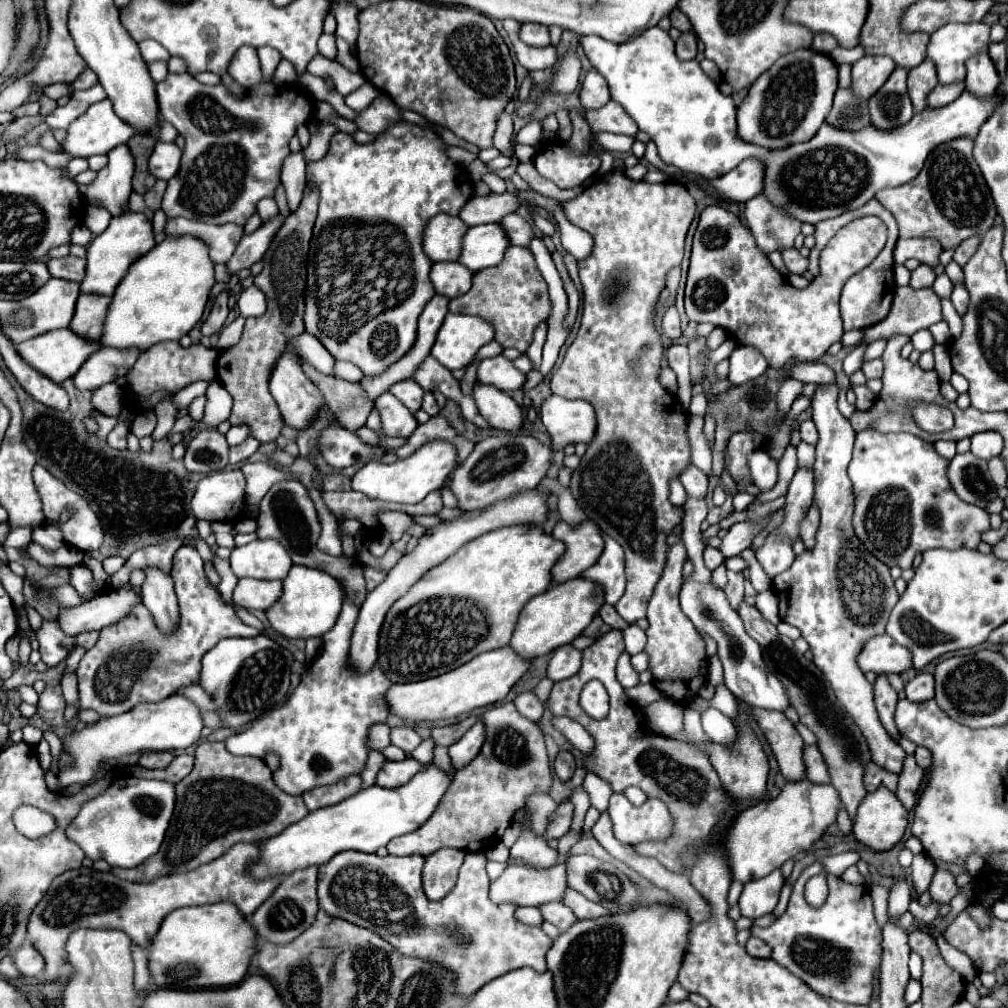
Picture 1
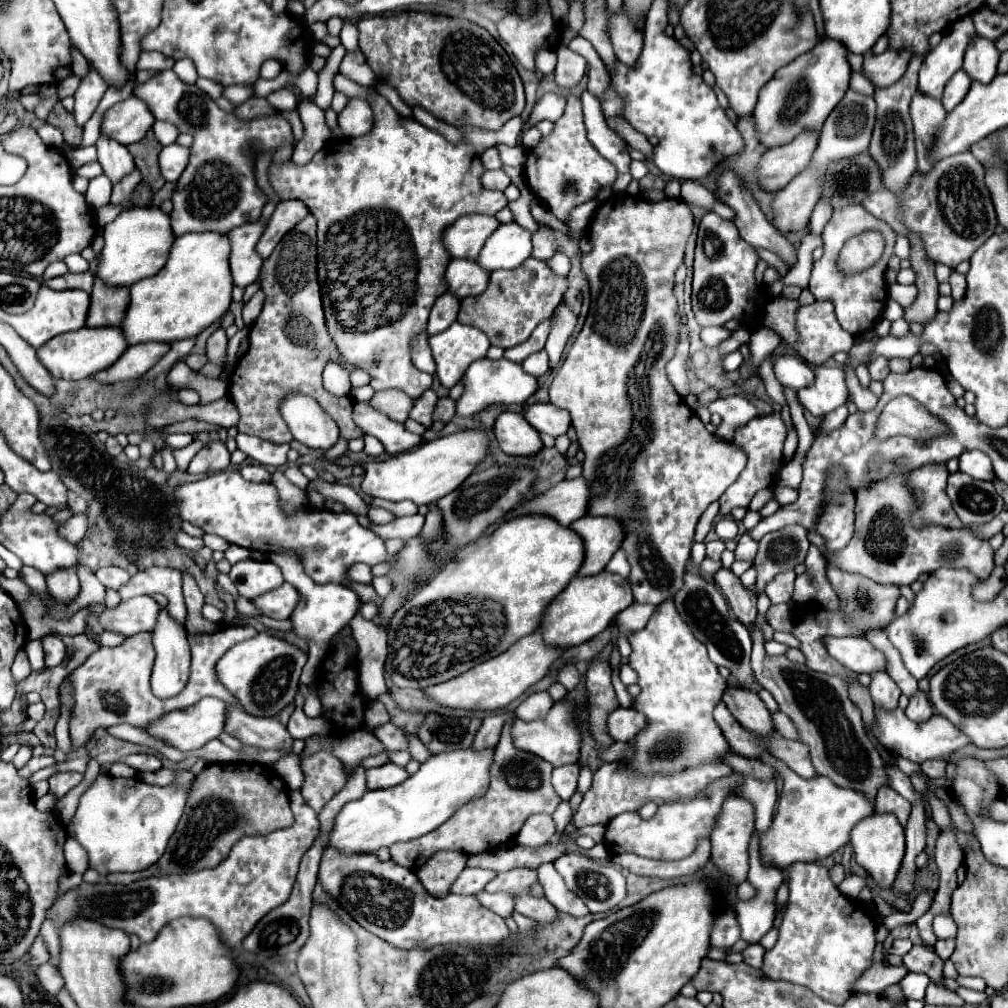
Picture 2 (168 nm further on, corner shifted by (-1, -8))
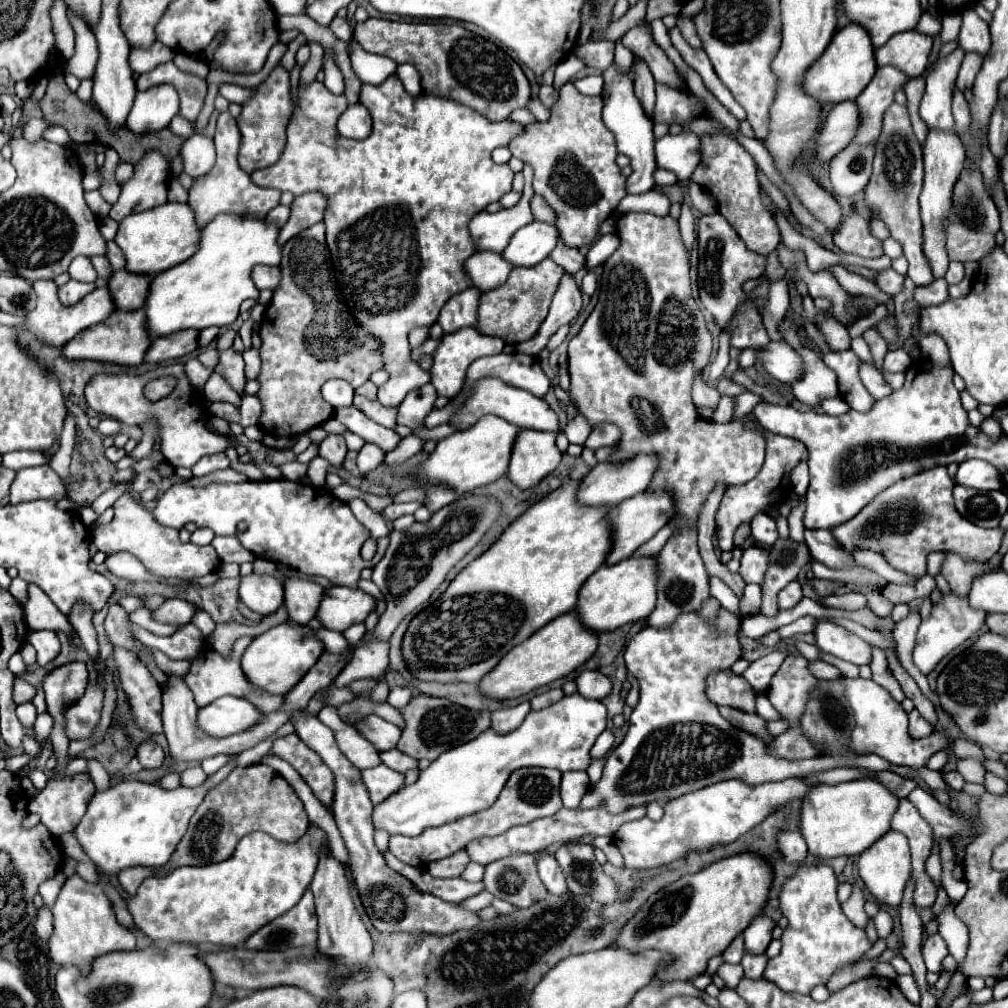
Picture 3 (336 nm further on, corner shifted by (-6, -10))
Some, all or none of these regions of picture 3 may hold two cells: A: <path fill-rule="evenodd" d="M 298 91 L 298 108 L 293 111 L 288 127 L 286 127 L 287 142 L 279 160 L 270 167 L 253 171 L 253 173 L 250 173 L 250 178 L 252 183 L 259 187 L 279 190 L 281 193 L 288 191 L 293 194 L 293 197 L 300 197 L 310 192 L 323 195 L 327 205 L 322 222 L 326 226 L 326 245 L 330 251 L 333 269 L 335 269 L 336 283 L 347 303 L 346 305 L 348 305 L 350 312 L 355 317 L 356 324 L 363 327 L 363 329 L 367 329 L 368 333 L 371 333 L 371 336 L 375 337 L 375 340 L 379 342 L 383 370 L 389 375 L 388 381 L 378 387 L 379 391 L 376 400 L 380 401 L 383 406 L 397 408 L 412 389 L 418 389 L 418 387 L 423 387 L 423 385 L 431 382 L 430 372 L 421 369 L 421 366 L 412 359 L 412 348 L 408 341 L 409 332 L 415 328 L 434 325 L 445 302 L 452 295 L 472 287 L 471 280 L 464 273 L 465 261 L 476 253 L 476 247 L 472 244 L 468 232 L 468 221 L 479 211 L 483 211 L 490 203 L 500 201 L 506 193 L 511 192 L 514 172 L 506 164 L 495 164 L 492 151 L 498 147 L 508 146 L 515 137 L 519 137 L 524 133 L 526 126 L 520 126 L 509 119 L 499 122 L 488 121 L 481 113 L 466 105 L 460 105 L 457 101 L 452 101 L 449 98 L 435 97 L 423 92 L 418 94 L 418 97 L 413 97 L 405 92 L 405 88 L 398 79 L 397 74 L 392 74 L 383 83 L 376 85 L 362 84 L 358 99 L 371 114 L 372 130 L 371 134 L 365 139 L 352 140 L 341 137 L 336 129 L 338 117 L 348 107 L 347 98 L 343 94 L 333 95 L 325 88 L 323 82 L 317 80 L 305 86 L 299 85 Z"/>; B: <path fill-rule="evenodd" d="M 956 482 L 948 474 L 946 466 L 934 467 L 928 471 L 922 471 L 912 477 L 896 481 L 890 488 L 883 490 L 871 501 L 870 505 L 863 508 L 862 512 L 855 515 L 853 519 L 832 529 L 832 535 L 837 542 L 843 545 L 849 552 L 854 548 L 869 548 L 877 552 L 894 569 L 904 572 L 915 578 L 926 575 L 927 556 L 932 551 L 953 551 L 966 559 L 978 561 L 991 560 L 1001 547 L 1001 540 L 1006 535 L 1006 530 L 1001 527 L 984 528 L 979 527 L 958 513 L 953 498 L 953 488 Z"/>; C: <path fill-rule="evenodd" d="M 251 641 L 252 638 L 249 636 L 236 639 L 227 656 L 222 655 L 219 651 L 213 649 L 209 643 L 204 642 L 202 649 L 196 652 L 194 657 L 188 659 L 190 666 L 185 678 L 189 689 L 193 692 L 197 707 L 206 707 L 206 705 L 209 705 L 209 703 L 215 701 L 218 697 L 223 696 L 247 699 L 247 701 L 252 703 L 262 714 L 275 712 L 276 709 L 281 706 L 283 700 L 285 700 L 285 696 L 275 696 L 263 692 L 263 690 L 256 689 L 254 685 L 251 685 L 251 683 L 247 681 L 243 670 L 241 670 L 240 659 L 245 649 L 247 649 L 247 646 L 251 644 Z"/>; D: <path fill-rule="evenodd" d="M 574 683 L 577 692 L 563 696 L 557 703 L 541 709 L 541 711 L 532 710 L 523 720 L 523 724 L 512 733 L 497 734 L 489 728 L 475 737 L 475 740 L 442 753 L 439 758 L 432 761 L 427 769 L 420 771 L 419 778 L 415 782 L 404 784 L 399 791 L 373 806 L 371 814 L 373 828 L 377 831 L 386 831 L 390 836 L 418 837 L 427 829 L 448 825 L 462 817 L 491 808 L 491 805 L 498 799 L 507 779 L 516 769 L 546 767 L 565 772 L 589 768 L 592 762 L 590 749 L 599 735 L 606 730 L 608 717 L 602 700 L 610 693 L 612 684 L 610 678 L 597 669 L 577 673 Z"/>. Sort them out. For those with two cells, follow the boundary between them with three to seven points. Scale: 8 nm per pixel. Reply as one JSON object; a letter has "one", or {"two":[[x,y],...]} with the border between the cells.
{"A":"one","B":"one","C":"one","D":{"two":[[577,692],[589,698],[601,700]]}}

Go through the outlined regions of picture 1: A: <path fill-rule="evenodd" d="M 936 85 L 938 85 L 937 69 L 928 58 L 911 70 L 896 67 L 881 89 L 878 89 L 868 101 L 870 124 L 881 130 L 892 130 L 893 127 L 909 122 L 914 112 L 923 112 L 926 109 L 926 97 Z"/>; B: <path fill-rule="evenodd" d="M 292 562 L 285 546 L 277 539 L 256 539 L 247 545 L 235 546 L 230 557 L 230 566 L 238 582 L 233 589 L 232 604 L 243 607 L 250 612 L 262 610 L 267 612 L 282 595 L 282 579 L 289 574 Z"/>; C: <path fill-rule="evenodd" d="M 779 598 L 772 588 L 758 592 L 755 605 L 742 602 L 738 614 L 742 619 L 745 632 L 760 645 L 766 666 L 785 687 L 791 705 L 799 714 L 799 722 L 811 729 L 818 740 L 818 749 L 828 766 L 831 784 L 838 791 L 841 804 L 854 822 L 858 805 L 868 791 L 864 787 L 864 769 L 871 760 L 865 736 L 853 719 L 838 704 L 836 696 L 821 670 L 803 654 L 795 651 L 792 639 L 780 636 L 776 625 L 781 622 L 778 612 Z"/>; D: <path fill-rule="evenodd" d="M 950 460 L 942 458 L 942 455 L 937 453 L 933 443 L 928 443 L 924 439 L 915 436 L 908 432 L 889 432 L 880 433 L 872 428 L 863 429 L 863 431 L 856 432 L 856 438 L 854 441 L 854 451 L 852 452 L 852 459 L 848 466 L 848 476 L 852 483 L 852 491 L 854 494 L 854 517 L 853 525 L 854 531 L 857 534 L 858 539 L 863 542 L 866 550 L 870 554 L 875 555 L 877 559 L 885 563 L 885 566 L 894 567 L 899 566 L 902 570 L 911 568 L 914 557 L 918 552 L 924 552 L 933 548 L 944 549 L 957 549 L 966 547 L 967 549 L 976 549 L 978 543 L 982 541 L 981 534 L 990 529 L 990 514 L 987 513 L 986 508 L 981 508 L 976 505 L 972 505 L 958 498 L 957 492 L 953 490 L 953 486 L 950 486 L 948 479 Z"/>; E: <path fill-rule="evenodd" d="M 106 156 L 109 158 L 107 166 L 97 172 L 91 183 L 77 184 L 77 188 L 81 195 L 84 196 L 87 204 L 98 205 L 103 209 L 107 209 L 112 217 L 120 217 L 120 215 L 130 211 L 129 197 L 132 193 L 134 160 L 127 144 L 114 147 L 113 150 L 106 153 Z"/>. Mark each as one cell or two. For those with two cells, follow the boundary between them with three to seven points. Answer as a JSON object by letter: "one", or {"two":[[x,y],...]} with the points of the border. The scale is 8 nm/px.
{"A":{"two":[[908,70],[906,87],[914,111]]},"B":{"two":[[238,578],[249,576],[260,579],[281,580]]},"C":{"two":[[754,605],[766,620],[775,625]]},"D":"one","E":"one"}

